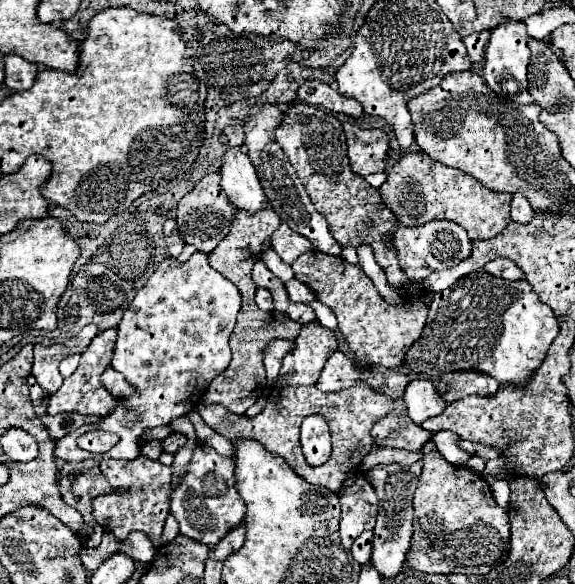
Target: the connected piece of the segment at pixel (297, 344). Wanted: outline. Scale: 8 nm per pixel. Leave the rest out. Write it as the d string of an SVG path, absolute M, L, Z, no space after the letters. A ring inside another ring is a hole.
M318 320L308 322L300 328L298 338L294 340L294 348L284 356L280 376L268 396L268 404L258 416L246 416L246 414L230 414L224 406L208 404L200 408L200 414L204 422L216 430L218 434L226 436L228 440L236 438L254 438L260 444L264 444L266 450L272 454L278 454L286 458L286 462L292 466L292 470L308 480L310 484L324 486L332 492L338 492L346 476L360 466L362 458L374 448L374 440L370 436L372 426L382 420L390 410L394 410L394 400L386 398L384 394L376 394L374 388L370 388L366 382L358 382L352 388L339 392L322 392L316 388L318 376L322 372L324 362L338 350L338 340L334 330L324 328ZM308 414L322 414L330 426L332 434L332 456L322 466L310 466L300 450L300 424L302 418Z

